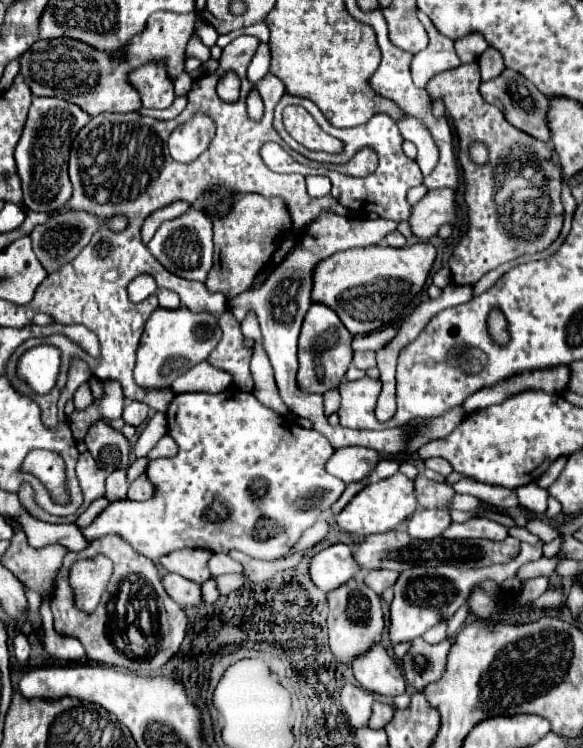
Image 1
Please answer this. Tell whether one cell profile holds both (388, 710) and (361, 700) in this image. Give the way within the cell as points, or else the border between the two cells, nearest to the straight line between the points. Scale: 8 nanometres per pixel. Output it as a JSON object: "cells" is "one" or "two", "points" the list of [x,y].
{"cells":"two","points":[[367,726],[372,714],[373,704],[375,703],[375,700],[377,698]]}

